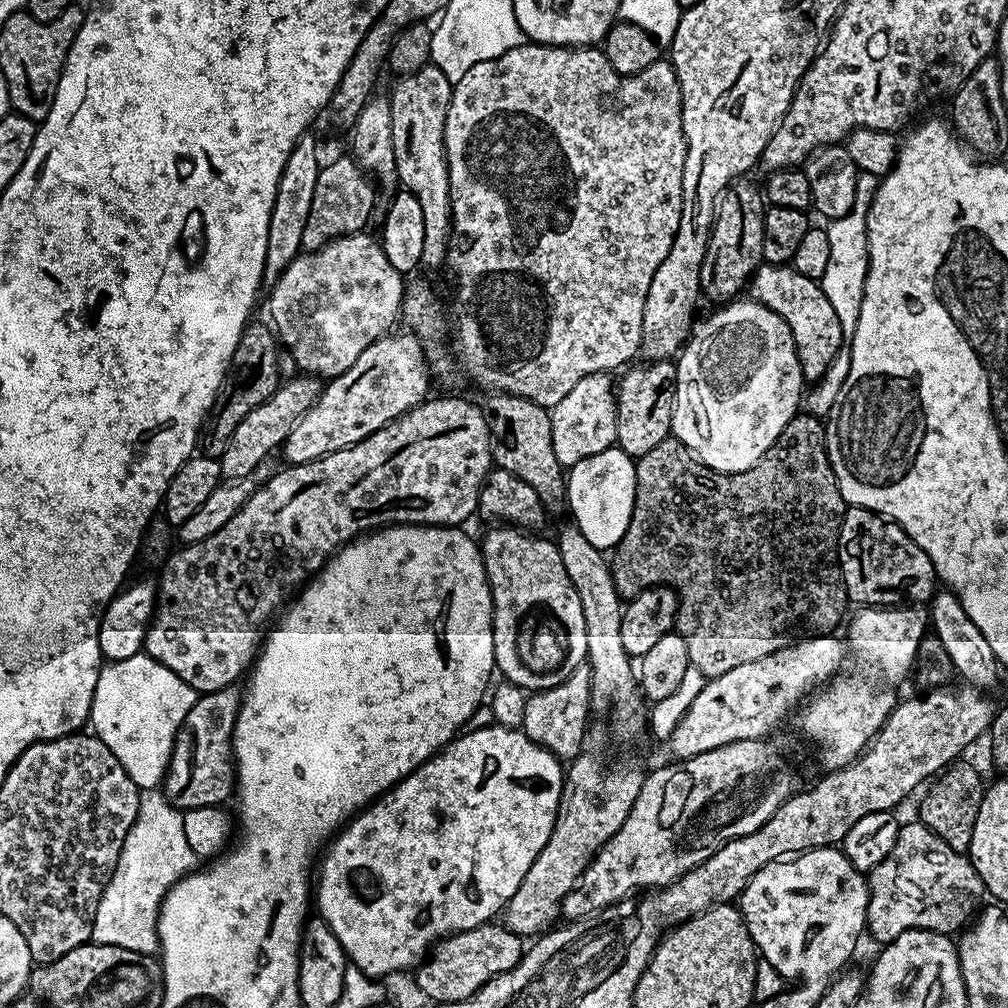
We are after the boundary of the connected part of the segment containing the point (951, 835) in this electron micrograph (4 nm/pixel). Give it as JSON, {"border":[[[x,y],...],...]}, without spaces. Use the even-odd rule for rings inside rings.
{"border":[[[956,762],[944,769],[927,785],[928,793],[920,804],[919,823],[926,825],[950,850],[967,853],[970,838],[974,838],[974,822],[978,818],[978,806],[982,806],[986,780],[972,764]]]}

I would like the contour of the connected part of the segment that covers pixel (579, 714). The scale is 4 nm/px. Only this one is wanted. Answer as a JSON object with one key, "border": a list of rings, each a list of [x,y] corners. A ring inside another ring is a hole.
{"border":[[[583,663],[578,670],[574,670],[574,674],[570,674],[570,678],[566,678],[566,682],[558,682],[558,686],[550,690],[529,695],[526,714],[522,717],[522,732],[561,762],[571,762],[579,752],[584,751],[584,738],[590,731],[588,712],[592,711],[592,670],[587,663]]]}

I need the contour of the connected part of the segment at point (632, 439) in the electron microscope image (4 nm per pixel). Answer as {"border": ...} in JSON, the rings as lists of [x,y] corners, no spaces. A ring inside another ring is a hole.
{"border":[[[671,359],[648,362],[643,366],[645,368],[629,367],[629,372],[618,380],[615,389],[616,444],[633,458],[646,455],[658,446],[658,442],[669,439],[676,397],[676,366]]]}

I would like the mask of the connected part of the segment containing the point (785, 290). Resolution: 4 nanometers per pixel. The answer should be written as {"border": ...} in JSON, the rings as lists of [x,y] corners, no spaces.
{"border":[[[761,263],[750,281],[750,296],[762,306],[777,312],[786,326],[790,326],[805,381],[822,379],[831,370],[840,347],[845,347],[846,341],[842,322],[838,322],[838,314],[834,306],[830,306],[830,298],[826,298],[819,283],[787,264]]]}

